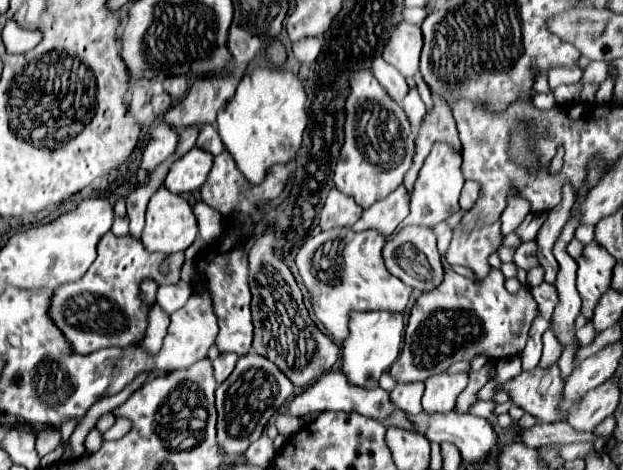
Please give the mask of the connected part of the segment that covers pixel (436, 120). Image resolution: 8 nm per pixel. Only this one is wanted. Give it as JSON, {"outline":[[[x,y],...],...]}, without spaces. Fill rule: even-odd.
{"outline":[[[434,96],[434,102],[436,102],[436,108],[430,114],[426,114],[426,118],[422,122],[422,128],[420,128],[420,136],[416,140],[414,164],[412,164],[412,168],[408,170],[408,174],[404,178],[404,184],[406,184],[408,190],[412,190],[414,180],[418,176],[418,170],[420,170],[424,158],[430,154],[430,148],[438,140],[448,142],[456,152],[462,150],[462,144],[458,140],[458,130],[456,130],[456,124],[454,124],[450,106],[446,102],[442,102],[440,98],[436,98],[436,96]]]}

